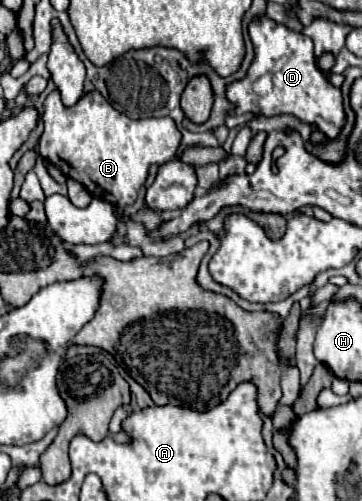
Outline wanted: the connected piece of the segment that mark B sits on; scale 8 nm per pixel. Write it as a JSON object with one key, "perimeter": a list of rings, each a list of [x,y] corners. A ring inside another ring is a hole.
{"perimeter":[[[54,90],[44,100],[42,120],[44,132],[40,136],[40,154],[66,178],[74,178],[86,186],[92,196],[120,208],[136,202],[138,192],[146,182],[148,168],[156,162],[170,162],[182,138],[172,118],[130,120],[126,114],[116,112],[98,92],[84,94],[76,106],[68,108],[62,104],[60,92]],[[98,102],[102,102],[102,120]]]}

